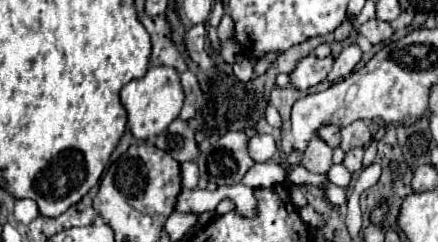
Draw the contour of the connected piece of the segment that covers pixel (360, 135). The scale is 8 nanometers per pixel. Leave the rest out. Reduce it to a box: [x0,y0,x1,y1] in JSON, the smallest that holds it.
[340,119,372,151]

